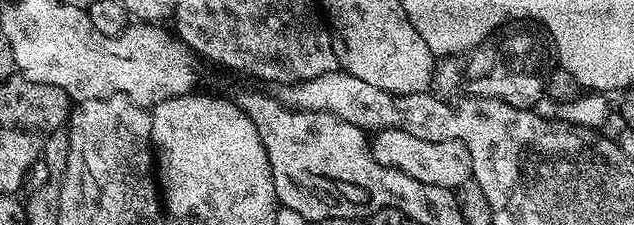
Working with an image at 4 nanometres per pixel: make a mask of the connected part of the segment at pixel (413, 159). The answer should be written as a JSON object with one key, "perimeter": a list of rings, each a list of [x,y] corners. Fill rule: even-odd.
{"perimeter":[[[383,128],[381,132],[371,137],[370,143],[372,153],[379,164],[402,170],[410,174],[410,178],[418,178],[418,182],[426,182],[430,186],[442,186],[455,190],[472,176],[472,159],[468,153],[468,147],[457,140],[426,142],[402,130]]]}

